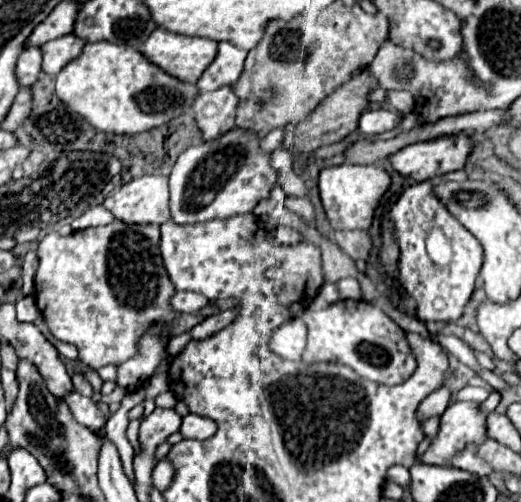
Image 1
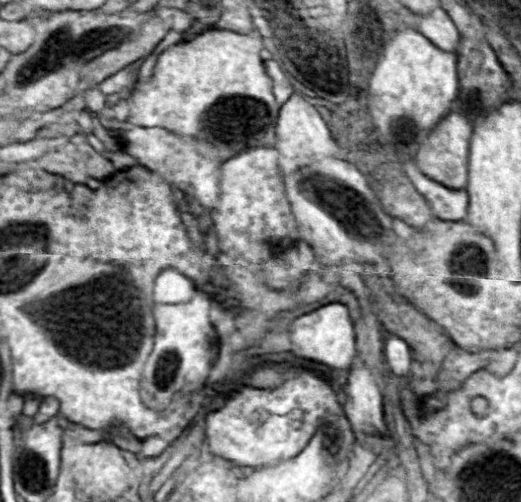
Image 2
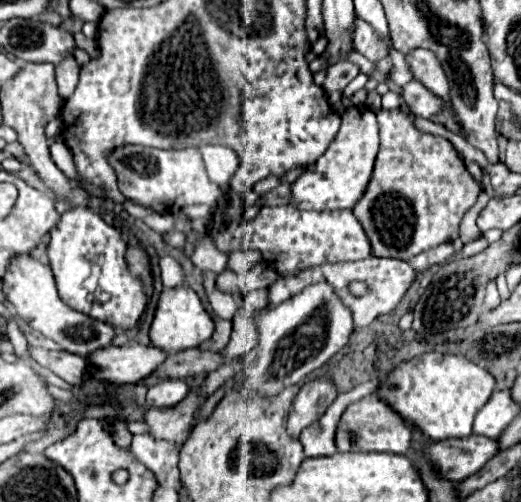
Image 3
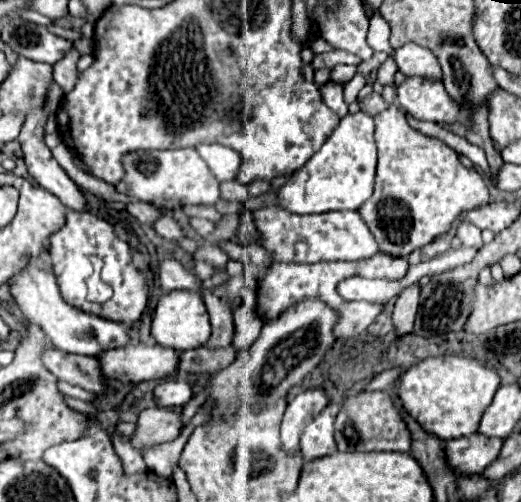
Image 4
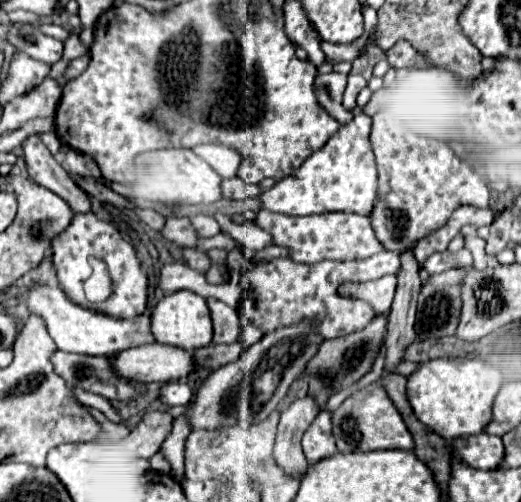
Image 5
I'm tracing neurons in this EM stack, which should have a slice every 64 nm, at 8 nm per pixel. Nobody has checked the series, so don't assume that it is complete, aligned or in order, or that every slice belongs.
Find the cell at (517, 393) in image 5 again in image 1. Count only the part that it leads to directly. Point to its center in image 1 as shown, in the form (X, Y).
(58, 51)

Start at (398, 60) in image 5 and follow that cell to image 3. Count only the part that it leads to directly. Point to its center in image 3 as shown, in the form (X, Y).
(427, 69)

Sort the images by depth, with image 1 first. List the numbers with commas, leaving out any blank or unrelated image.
1, 2, 3, 4, 5

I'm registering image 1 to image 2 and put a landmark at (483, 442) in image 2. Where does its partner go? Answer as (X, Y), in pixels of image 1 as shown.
(469, 44)

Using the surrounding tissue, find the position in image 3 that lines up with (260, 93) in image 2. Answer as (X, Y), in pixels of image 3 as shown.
(418, 242)

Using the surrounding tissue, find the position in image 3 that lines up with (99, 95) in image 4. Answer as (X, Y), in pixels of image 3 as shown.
(99, 95)

